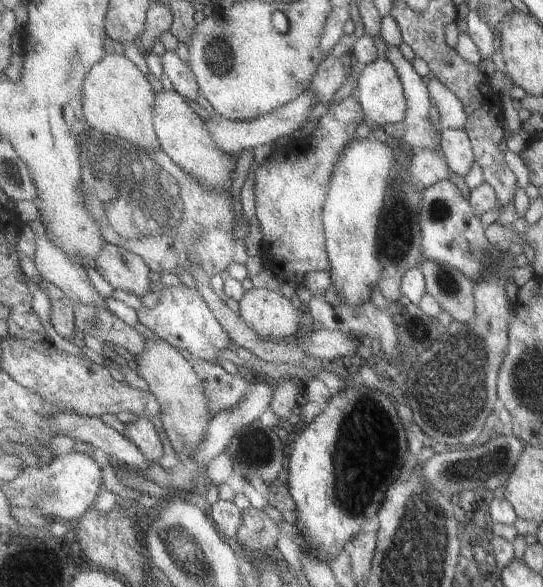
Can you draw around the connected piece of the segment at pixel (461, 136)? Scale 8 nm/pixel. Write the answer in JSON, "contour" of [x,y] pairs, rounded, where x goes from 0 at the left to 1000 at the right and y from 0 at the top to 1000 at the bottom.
{"contour":[[[855,218],[812,220],[810,249],[827,291],[843,296],[845,302],[856,302],[877,274],[867,239]]]}

